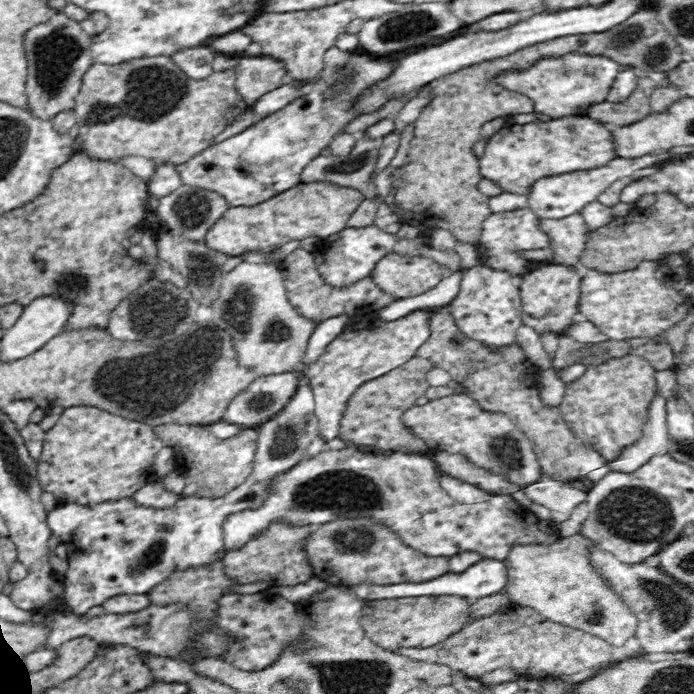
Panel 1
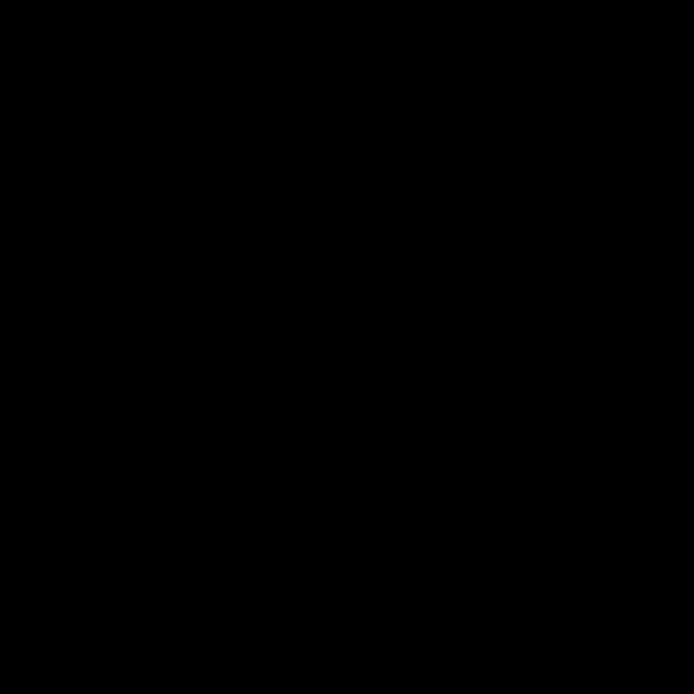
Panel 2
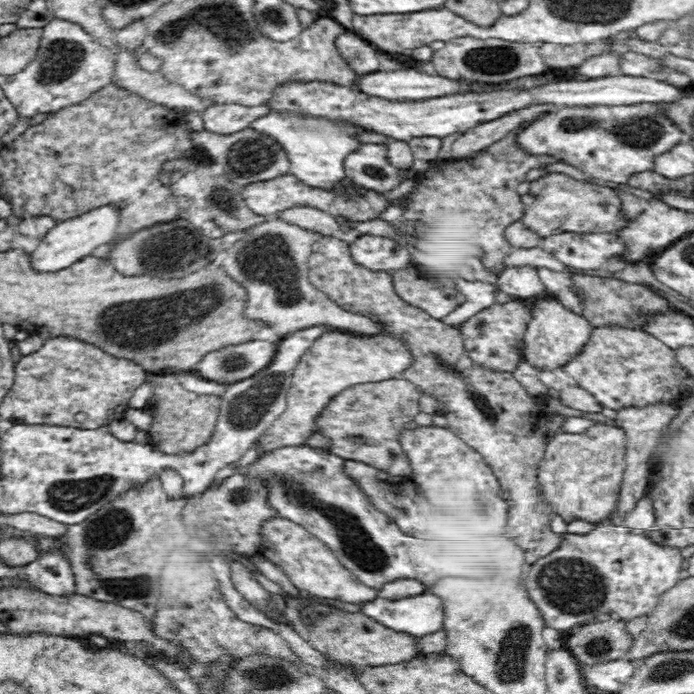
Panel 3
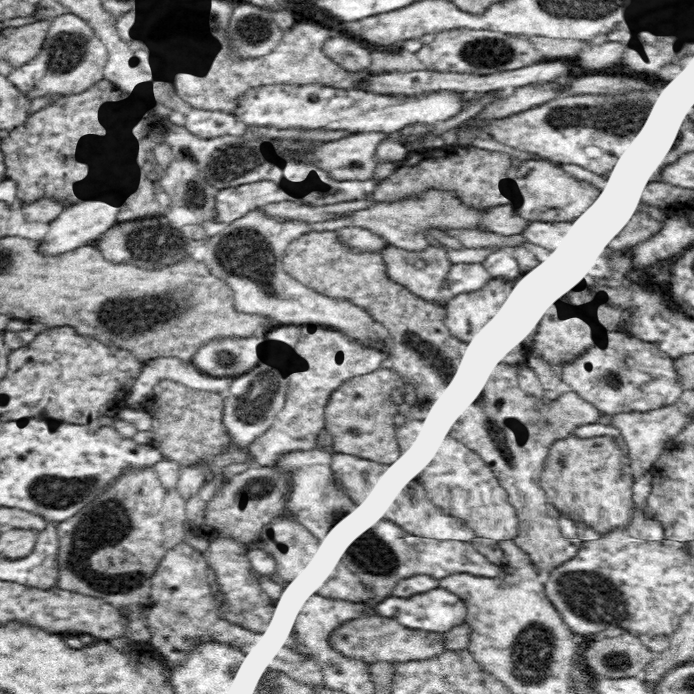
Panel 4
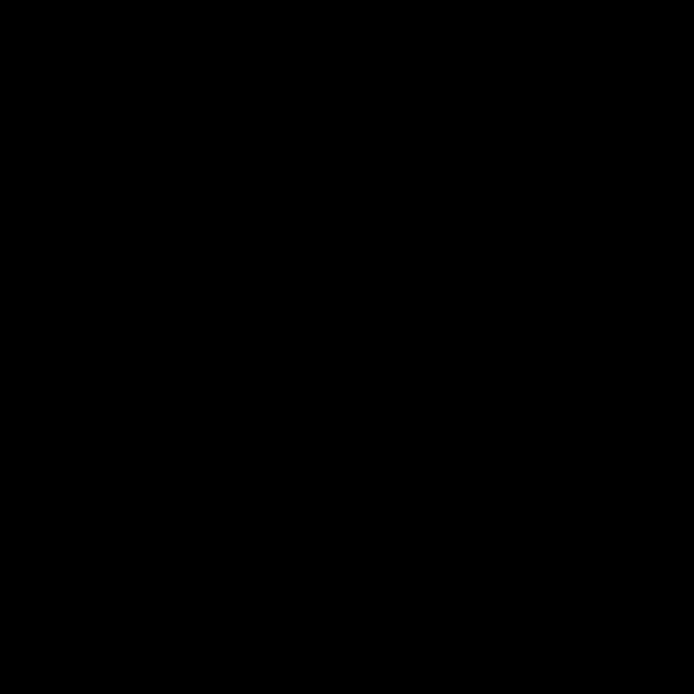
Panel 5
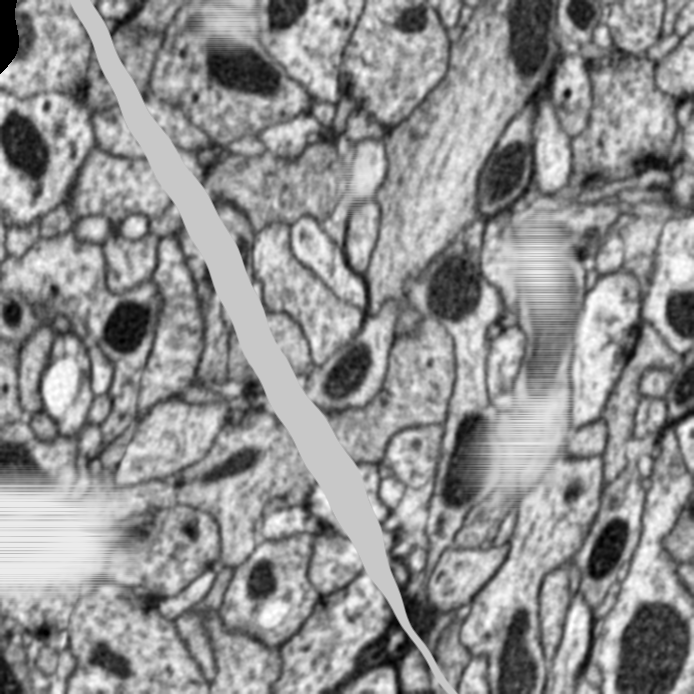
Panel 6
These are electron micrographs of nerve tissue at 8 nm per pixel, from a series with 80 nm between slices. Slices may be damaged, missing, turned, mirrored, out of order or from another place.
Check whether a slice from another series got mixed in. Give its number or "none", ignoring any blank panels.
none

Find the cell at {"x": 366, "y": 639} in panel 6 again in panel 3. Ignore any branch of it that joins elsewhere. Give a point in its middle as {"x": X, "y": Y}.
{"x": 673, "y": 330}

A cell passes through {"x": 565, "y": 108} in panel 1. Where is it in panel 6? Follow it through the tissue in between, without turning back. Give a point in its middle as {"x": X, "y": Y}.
{"x": 553, "y": 516}

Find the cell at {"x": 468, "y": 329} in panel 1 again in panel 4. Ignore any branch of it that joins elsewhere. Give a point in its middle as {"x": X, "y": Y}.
{"x": 479, "y": 317}

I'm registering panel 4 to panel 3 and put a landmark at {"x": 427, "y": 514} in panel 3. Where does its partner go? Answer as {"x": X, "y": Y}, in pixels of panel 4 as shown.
{"x": 434, "y": 515}

